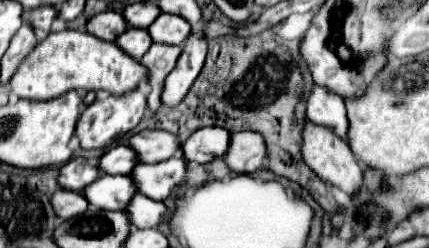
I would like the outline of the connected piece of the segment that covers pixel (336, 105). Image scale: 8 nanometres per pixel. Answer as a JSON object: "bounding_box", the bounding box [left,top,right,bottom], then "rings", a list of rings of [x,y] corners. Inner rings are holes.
{"bounding_box":[306,85,348,143],"rings":[[[316,85],[306,101],[306,107],[310,121],[314,121],[316,125],[330,125],[330,129],[348,143],[348,113],[340,97]]]}

